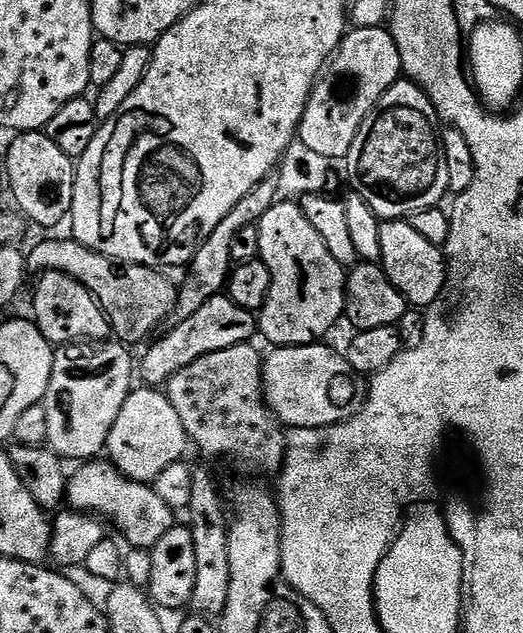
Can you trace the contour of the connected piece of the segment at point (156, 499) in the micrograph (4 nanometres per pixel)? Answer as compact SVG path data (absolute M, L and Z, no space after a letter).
M91 460L86 464L80 465L79 470L70 475L67 484L66 501L69 503L70 509L88 514L94 514L100 519L108 520L127 537L127 546L136 550L150 551L152 546L157 544L157 540L161 540L161 536L165 536L165 532L169 532L169 528L173 528L177 524L177 514L169 508L169 504L165 504L165 500L161 500L161 496L157 496L154 485L145 482L134 482L131 478L118 470L110 461L107 460Z

